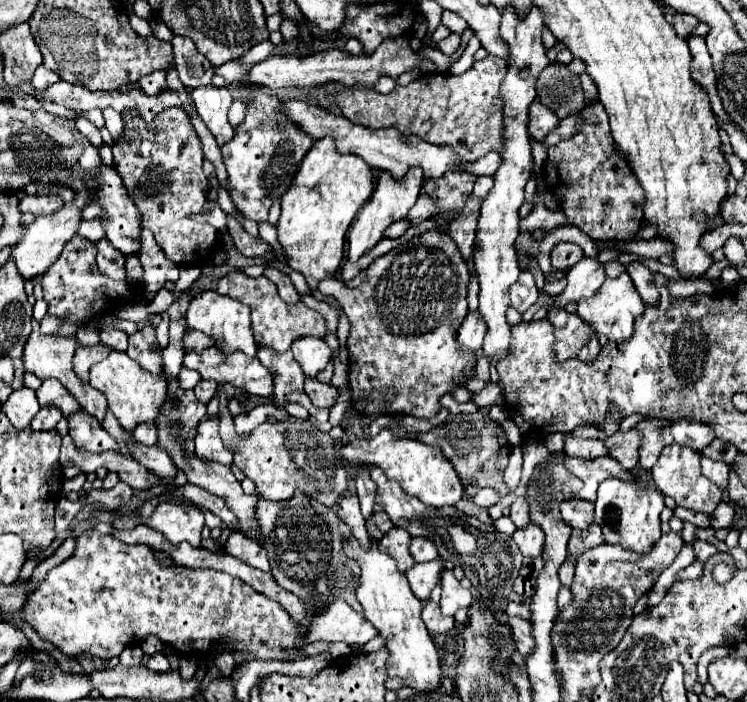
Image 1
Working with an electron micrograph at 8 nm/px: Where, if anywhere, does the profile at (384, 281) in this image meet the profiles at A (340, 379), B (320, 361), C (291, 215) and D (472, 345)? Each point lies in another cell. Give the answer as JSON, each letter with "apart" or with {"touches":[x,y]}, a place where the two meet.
{"A":{"touches":[348,374]},"B":"apart","C":{"touches":[322,279]},"D":{"touches":[456,339]}}

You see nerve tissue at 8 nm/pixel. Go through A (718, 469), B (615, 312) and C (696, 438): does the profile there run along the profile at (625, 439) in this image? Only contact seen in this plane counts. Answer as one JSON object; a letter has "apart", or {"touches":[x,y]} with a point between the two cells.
{"A":"apart","B":"apart","C":"apart"}

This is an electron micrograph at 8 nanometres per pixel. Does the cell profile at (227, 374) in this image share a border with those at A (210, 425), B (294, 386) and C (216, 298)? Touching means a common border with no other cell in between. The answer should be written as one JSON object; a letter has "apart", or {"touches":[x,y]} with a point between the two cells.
{"A":"apart","B":{"touches":[268,370]},"C":{"touches":[233,350]}}

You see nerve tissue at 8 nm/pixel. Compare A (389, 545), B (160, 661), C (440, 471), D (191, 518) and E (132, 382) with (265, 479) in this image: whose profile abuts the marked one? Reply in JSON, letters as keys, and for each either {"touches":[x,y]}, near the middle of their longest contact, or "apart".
{"A":"apart","B":"apart","C":{"touches":[338,456]},"D":"apart","E":"apart"}

